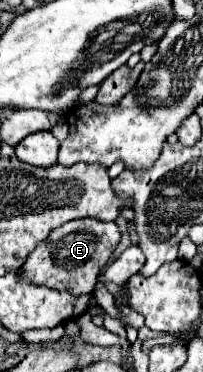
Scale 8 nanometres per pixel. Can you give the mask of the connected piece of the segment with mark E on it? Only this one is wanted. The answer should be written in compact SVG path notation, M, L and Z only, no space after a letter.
M93 218L71 220L63 224L59 230L53 230L51 238L47 238L43 246L37 246L29 254L19 278L29 284L47 286L57 292L69 292L73 296L91 294L97 284L99 270L107 264L119 238L121 234L115 222L99 222Z

